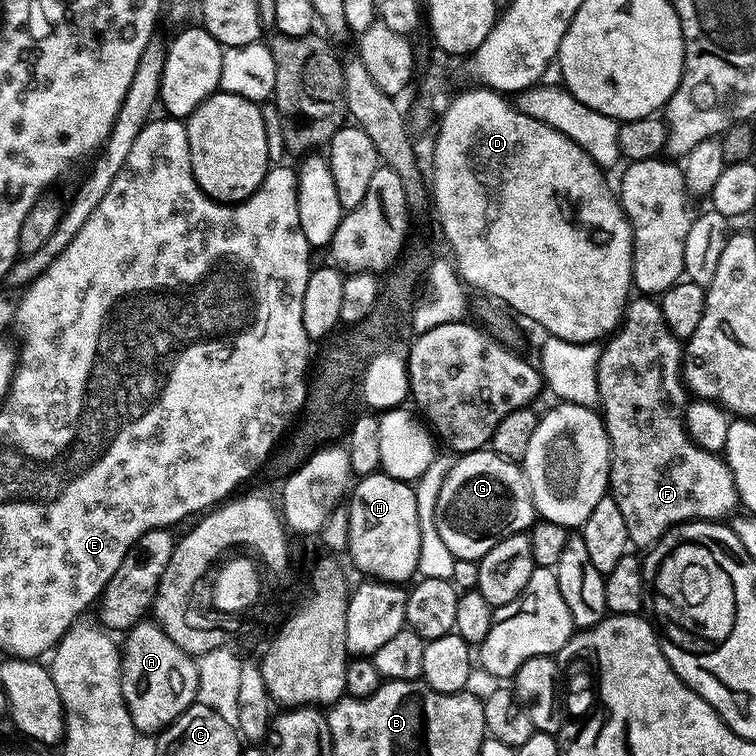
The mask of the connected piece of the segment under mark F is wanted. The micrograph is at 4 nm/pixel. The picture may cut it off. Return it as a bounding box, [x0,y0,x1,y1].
[597,294,738,546]

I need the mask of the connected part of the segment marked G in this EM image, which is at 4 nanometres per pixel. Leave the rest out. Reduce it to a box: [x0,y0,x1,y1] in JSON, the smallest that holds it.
[436,450,538,562]

